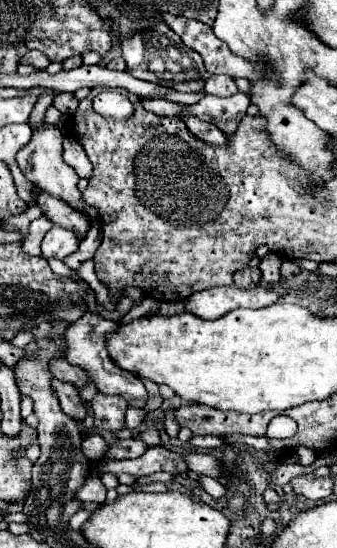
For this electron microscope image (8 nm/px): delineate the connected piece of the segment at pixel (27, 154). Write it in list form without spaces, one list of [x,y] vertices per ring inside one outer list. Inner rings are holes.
[[[42,123],[40,127],[34,127],[32,129],[32,139],[28,141],[28,145],[18,153],[18,165],[22,169],[22,173],[26,175],[28,181],[32,181],[36,187],[40,187],[44,193],[50,193],[54,197],[60,197],[64,199],[66,203],[70,203],[74,209],[78,211],[86,211],[92,219],[98,217],[98,211],[94,207],[90,207],[84,199],[82,199],[82,193],[78,191],[78,181],[80,177],[76,175],[76,171],[64,163],[62,159],[62,133],[60,129],[56,129],[54,125],[50,123]]]

